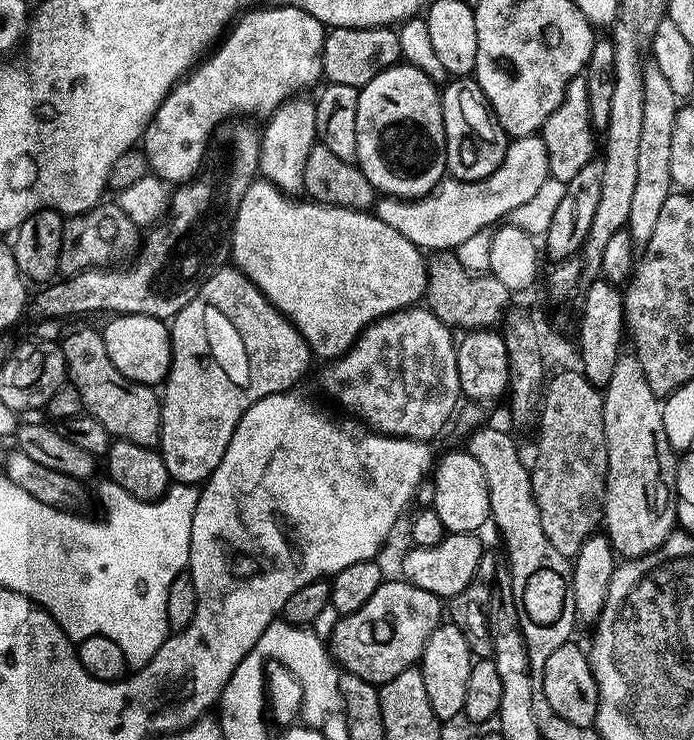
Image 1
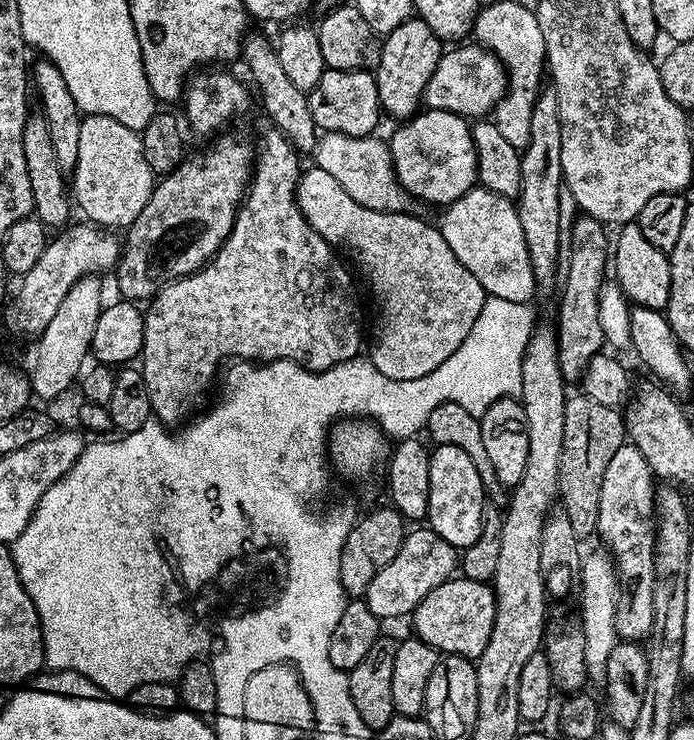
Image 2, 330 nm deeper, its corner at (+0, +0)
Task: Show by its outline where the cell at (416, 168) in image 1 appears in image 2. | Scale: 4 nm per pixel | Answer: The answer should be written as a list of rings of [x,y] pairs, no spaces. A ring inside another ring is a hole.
[[[407,20],[402,22],[402,26],[398,26],[398,30],[387,33],[382,40],[380,62],[374,69],[381,109],[387,115],[389,112],[390,115],[397,116],[397,121],[400,122],[417,115],[426,82],[430,82],[430,74],[434,74],[434,66],[438,66],[441,55],[442,41],[434,34],[434,30],[430,30],[430,26],[426,26],[424,20]]]

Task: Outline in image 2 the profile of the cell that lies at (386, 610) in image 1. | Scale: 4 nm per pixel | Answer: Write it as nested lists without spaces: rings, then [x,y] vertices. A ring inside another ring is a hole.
[[[449,578],[437,586],[411,613],[415,639],[426,642],[437,653],[478,658],[486,650],[496,617],[496,594],[485,581]]]

